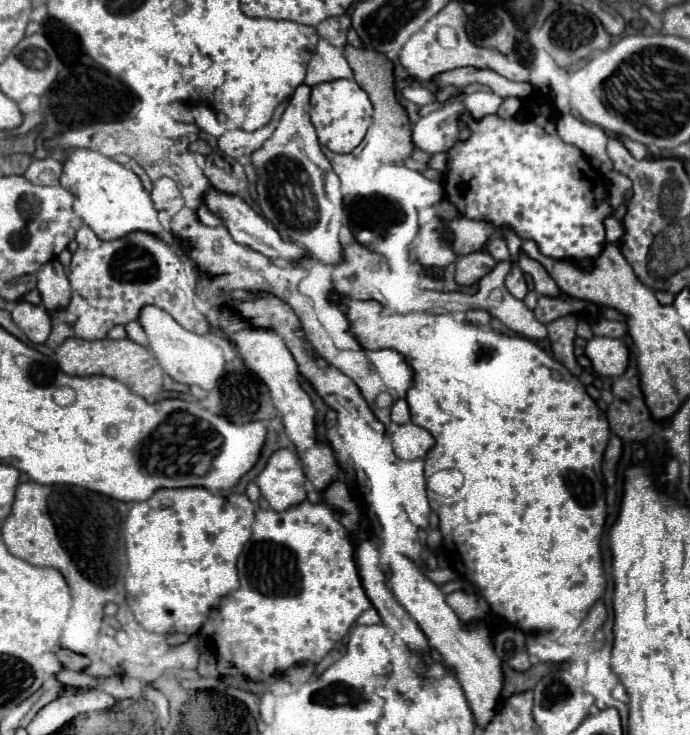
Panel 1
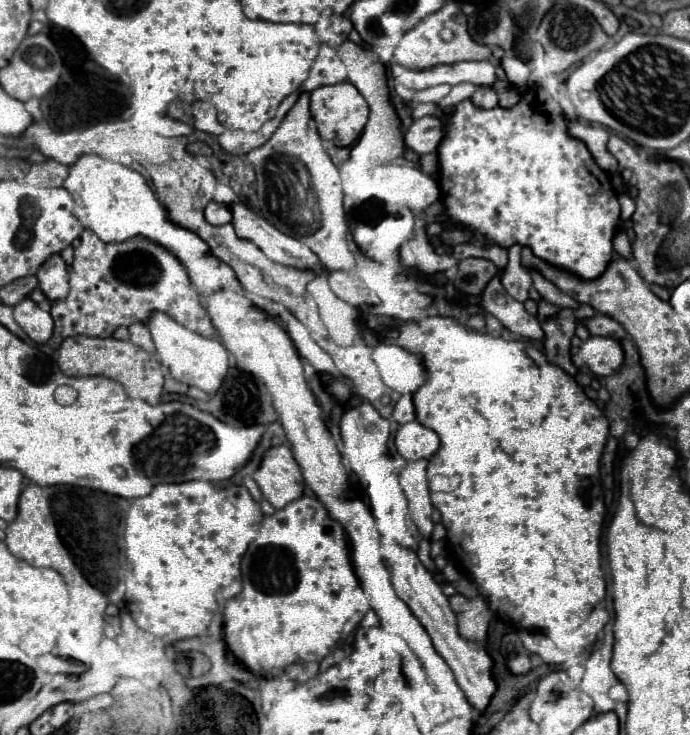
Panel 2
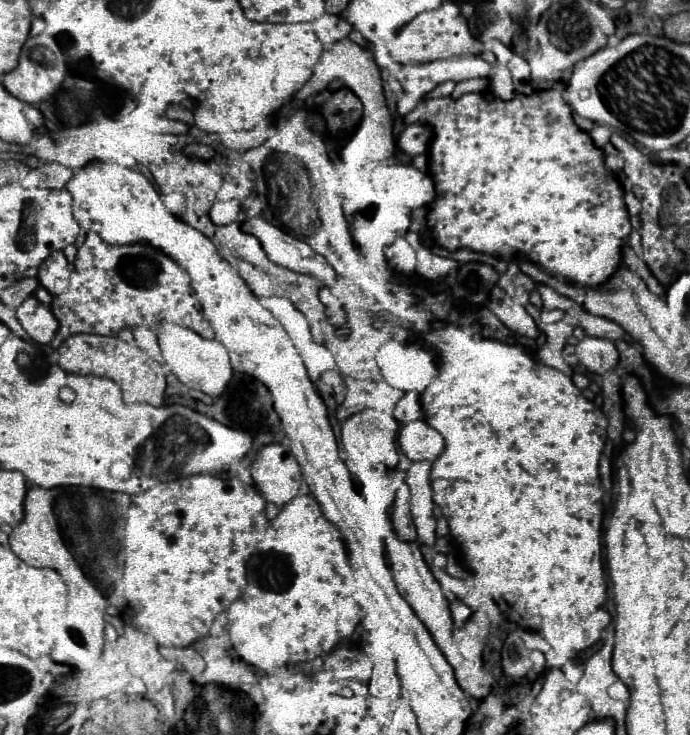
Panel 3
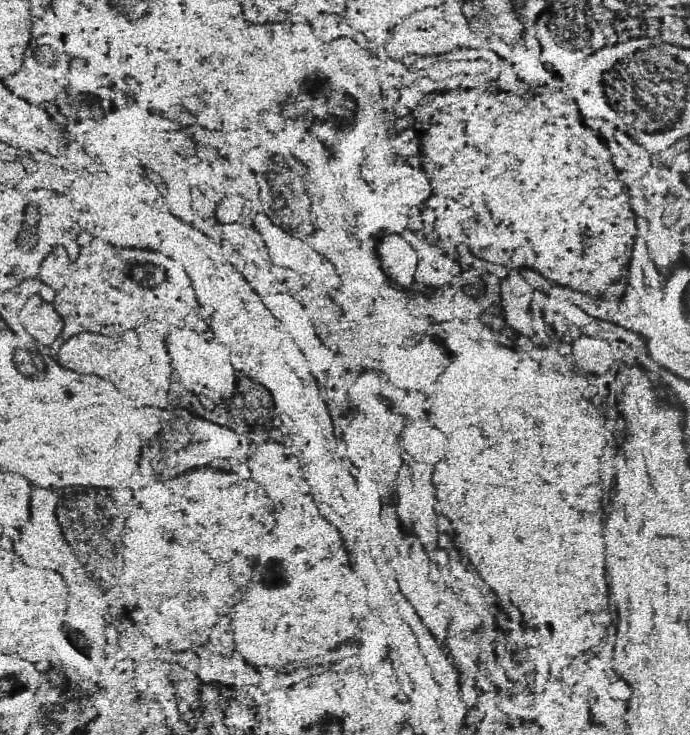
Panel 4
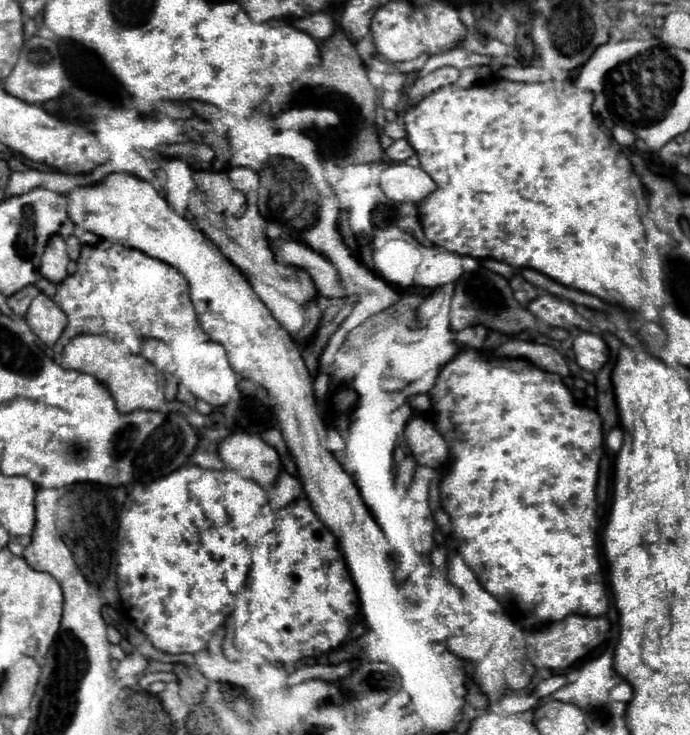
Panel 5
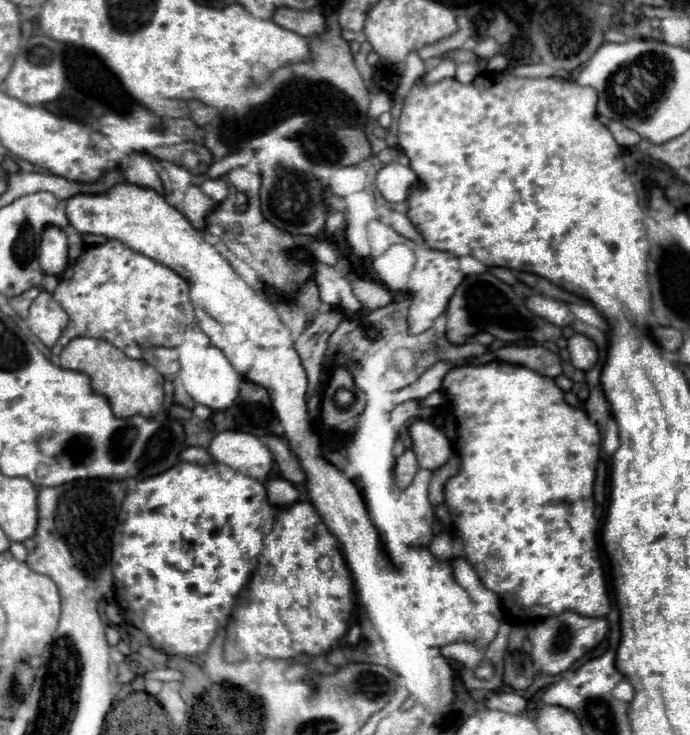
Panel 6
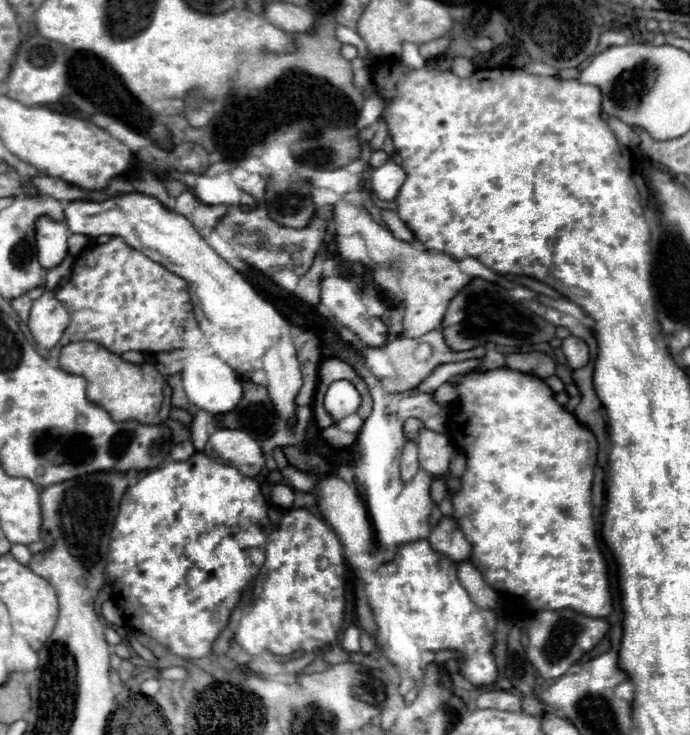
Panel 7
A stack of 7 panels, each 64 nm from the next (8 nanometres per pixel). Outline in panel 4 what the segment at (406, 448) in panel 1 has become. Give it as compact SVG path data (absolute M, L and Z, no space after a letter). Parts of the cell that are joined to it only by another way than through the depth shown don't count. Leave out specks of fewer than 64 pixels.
M428 418L408 422L402 430L402 442L412 458L428 464L438 464L448 450L446 438L432 426Z

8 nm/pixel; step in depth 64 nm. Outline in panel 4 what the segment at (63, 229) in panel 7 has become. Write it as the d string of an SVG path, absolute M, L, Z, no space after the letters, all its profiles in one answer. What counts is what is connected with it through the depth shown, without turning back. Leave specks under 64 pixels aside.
M52 248L52 252L48 252L48 256L42 262L40 278L54 290L60 290L68 280L68 264L70 260L66 252L62 248Z

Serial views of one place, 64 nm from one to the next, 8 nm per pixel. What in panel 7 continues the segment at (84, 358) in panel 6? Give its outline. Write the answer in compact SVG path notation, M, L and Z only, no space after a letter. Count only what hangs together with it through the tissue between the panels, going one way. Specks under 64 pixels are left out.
M70 342L60 352L60 368L70 374L80 374L88 380L88 400L100 404L114 420L140 420L142 424L154 424L162 406L162 374L148 362L132 364L122 360L96 342Z

